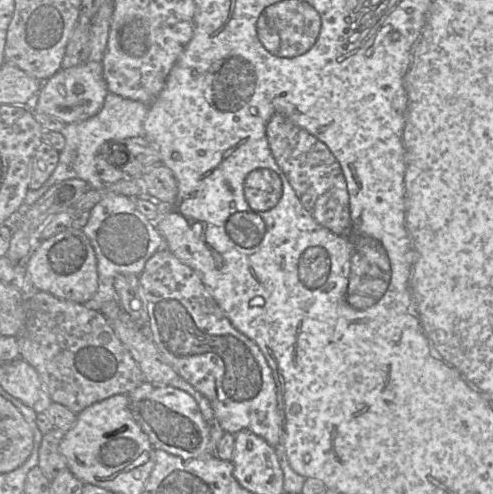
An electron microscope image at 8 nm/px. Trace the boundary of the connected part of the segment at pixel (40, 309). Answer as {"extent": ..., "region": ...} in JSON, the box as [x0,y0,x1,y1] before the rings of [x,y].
{"extent":[17,291,145,414],"region":[[[38,291],[26,298],[25,328],[17,337],[19,358],[34,367],[50,399],[75,414],[113,395],[128,394],[145,382],[106,318],[83,304]]]}

